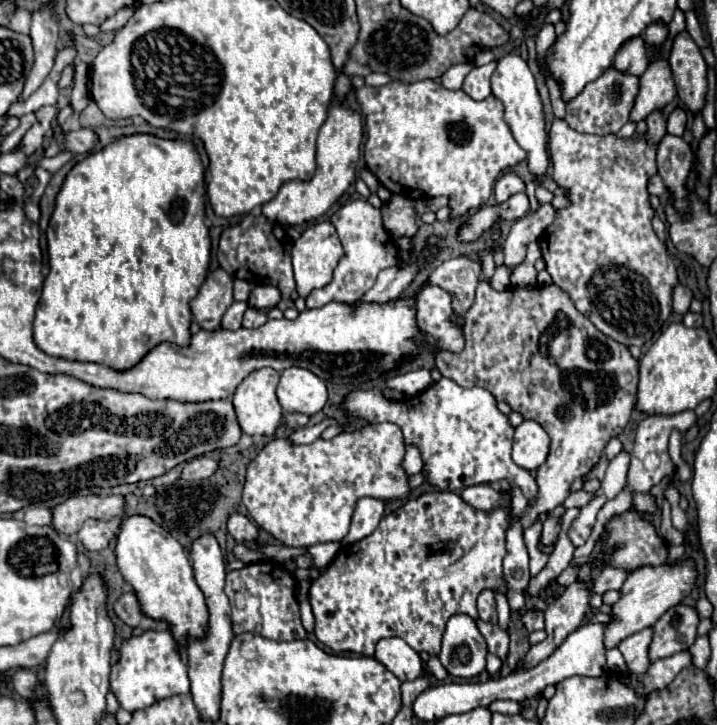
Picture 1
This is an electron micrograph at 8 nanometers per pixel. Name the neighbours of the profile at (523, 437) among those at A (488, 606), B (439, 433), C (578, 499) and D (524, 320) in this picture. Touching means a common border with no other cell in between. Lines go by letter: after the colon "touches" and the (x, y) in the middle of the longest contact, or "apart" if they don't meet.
A: apart
B: touches (511, 455)
C: apart
D: touches (547, 435)

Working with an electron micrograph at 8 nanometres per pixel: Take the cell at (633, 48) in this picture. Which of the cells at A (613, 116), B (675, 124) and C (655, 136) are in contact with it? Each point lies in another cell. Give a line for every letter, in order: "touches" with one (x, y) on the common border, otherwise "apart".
A: touches (625, 71)
B: apart
C: apart

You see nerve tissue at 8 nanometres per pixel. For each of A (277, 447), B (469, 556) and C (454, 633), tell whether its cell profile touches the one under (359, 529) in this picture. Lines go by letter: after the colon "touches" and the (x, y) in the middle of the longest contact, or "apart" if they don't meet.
A: touches (355, 508)
B: touches (365, 536)
C: apart

